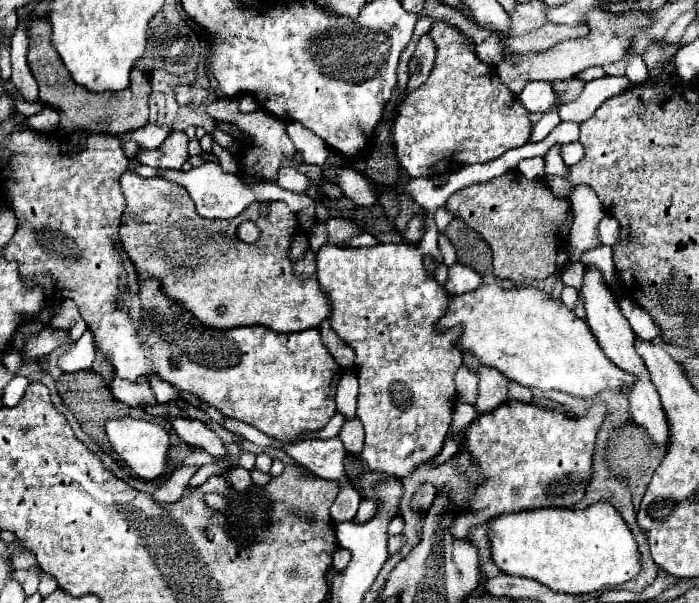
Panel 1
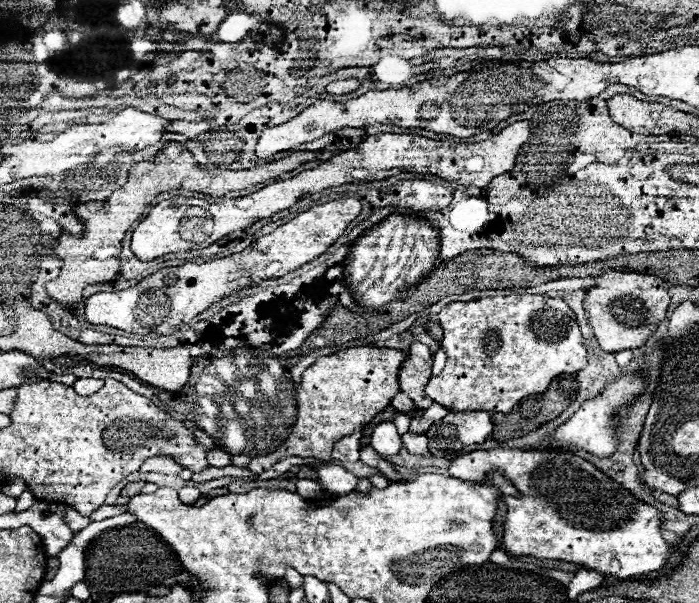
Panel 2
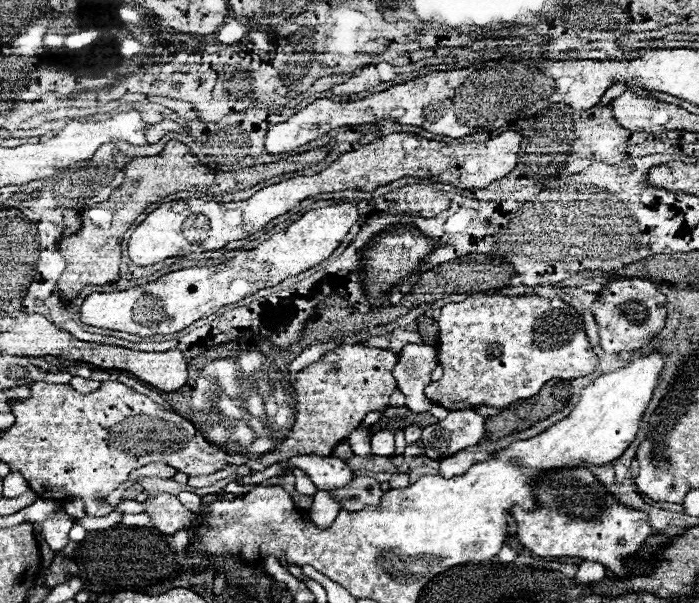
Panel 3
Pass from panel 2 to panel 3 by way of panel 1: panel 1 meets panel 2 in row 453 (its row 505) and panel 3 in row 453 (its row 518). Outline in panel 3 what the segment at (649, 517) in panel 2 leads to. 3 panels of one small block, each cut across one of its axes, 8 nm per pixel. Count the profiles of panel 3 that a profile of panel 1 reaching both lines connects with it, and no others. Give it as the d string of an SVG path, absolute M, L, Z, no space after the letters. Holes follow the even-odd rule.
M460 450L452 456L446 456L440 460L440 476L450 478L450 476L460 476L464 474L470 466L474 466L476 462L484 462L486 458L490 458L488 452L470 452L470 450Z

